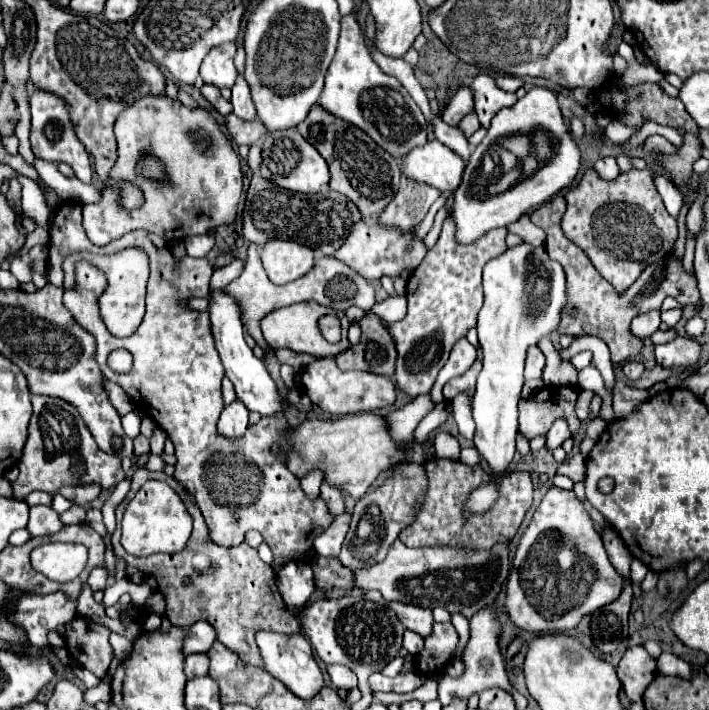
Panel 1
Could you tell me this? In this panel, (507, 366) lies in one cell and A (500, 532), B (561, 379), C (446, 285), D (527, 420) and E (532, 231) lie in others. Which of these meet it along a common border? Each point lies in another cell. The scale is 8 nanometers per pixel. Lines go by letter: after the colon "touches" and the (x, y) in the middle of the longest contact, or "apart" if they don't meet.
A: touches (500, 474)
B: touches (543, 338)
C: touches (482, 284)
D: touches (519, 413)
E: touches (533, 245)

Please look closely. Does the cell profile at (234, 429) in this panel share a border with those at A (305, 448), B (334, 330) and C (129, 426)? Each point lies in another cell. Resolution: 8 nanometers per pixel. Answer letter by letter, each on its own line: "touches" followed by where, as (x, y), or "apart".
A: apart
B: apart
C: apart

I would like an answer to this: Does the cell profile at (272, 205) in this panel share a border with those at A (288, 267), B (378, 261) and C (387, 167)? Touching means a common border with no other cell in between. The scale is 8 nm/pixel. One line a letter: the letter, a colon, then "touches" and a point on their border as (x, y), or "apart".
A: touches (290, 241)
B: touches (347, 234)
C: touches (348, 199)

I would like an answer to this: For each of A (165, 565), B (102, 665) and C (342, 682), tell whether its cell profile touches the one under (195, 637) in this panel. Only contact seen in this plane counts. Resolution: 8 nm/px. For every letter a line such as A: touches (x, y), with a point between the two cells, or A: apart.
A: touches (208, 623)
B: apart
C: apart

